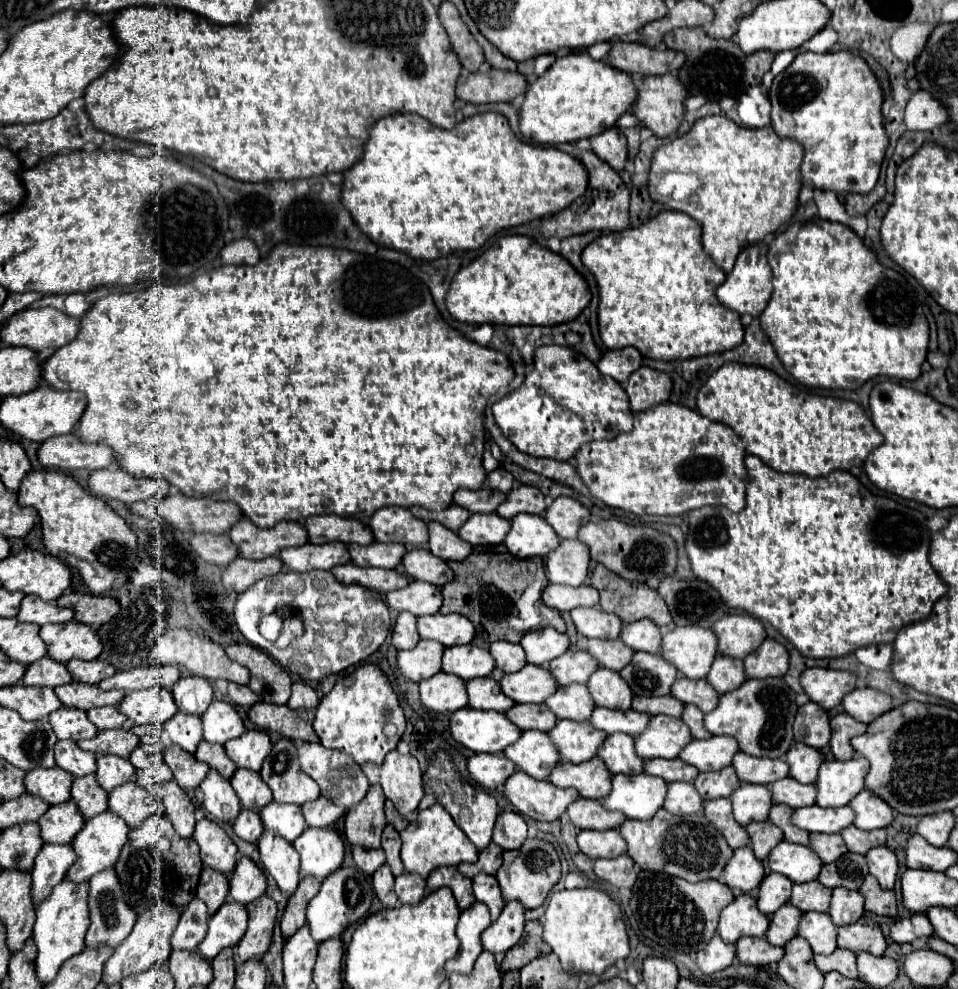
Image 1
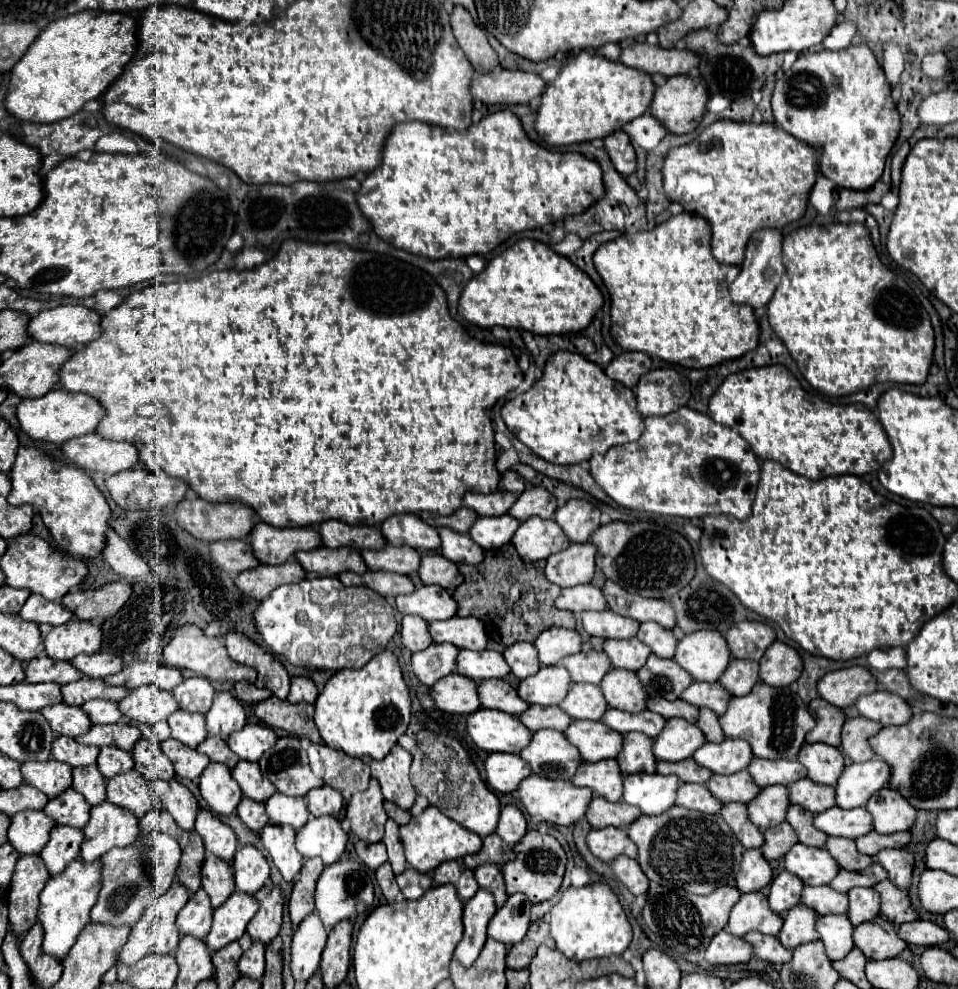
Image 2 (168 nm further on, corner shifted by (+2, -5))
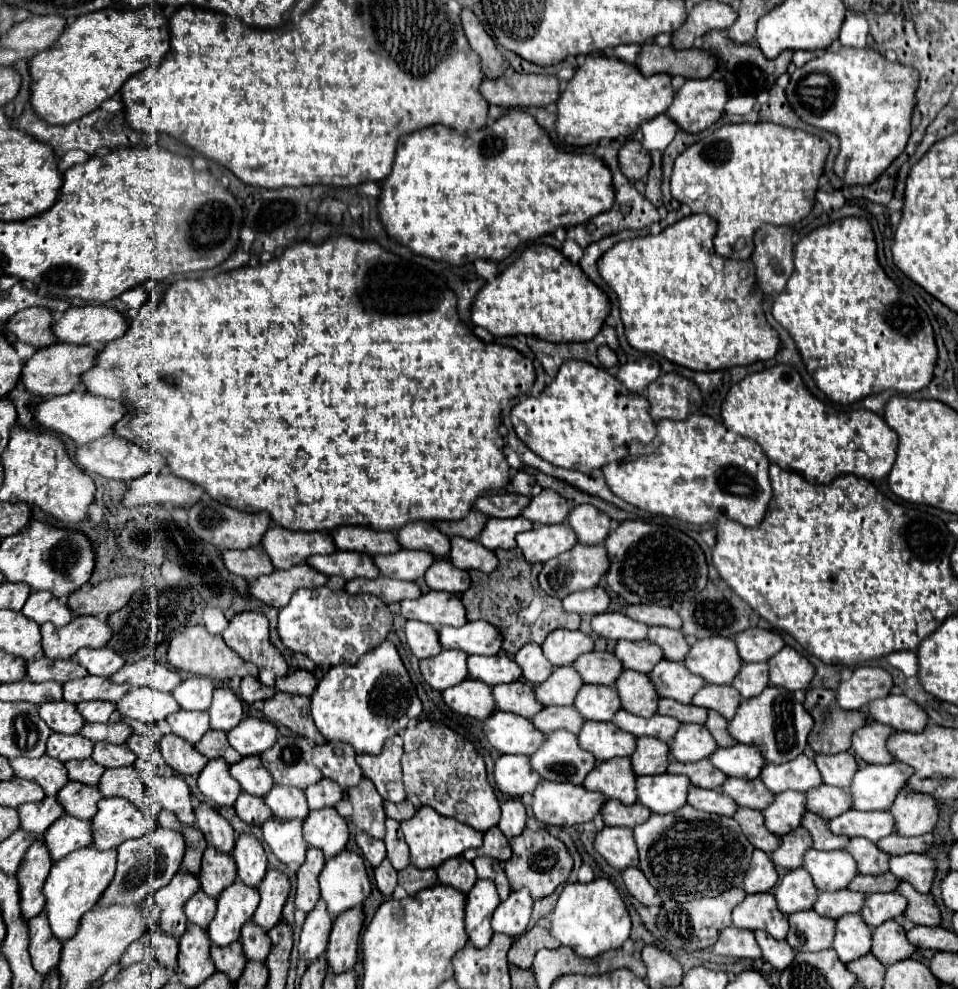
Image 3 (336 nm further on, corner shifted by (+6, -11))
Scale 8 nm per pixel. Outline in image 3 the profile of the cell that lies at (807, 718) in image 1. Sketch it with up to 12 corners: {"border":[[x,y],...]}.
{"border":[[810,687],[804,707],[816,719],[816,753],[848,751],[866,713],[838,707],[836,691]]}

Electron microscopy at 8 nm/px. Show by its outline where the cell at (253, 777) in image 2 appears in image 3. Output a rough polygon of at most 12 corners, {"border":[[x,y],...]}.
{"border":[[260,755],[242,757],[230,773],[242,791],[264,797],[274,785]]}

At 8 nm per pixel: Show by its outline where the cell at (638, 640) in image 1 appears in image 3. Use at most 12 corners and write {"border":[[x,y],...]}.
{"border":[[650,627],[648,639],[664,657],[682,661],[690,645],[682,631]]}

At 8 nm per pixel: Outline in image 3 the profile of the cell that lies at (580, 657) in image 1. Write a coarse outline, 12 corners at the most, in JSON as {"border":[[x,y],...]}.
{"border":[[608,651],[574,661],[584,683],[614,685],[624,671]]}

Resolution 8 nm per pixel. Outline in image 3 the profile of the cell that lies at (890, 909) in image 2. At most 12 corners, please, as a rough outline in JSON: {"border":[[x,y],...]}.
{"border":[[902,883],[908,899],[904,915],[916,925],[940,925],[940,909],[930,893]]}

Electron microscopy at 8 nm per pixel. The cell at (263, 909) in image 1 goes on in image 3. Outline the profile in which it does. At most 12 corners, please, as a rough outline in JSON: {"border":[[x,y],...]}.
{"border":[[268,869],[254,923],[270,931],[282,917],[290,879]]}

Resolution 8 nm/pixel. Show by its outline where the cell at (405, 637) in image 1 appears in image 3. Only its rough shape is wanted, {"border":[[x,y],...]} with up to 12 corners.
{"border":[[408,621],[406,639],[418,659],[442,651],[438,631],[428,623]]}

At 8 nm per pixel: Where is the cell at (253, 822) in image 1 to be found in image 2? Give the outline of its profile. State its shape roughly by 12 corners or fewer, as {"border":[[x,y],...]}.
{"border":[[242,799],[236,815],[260,833],[268,823],[262,803]]}

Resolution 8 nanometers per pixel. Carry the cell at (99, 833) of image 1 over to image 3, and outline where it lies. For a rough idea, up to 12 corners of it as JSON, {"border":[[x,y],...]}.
{"border":[[122,797],[98,801],[92,845],[142,837],[154,821]]}

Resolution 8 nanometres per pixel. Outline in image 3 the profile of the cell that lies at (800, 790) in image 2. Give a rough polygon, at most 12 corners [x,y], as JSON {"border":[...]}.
{"border":[[820,785],[808,793],[808,811],[826,819],[850,809],[850,791]]}

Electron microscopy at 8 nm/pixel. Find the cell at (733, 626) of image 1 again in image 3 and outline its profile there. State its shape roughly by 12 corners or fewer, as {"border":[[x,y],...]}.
{"border":[[750,627],[736,635],[742,661],[768,661],[784,639]]}

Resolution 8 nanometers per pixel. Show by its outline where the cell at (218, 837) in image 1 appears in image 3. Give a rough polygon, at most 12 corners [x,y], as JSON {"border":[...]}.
{"border":[[212,805],[196,807],[196,825],[208,845],[228,855],[234,829]]}

